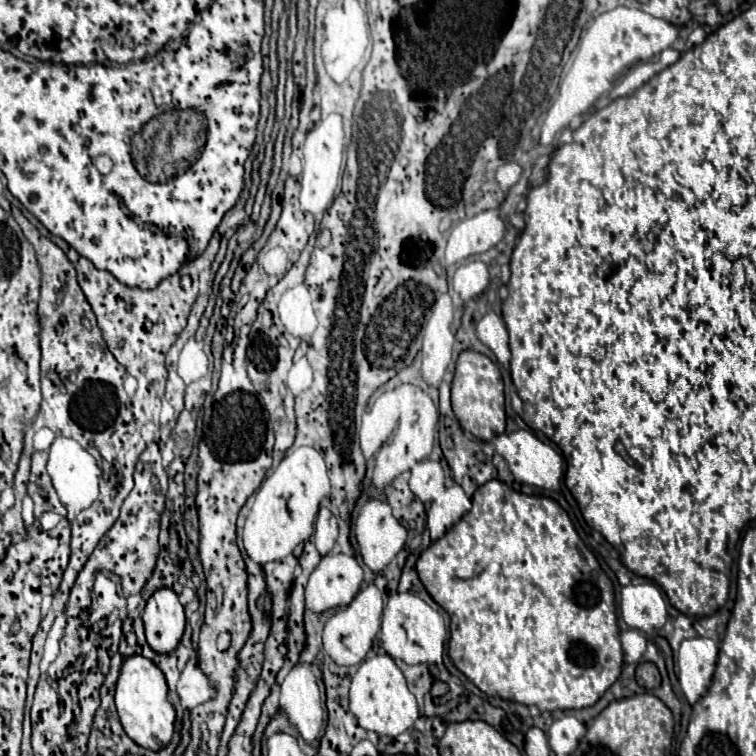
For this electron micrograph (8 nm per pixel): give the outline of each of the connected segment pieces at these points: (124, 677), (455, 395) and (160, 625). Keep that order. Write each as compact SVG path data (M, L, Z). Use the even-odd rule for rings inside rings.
M130 656L126 658L118 686L116 686L116 708L120 716L120 724L124 732L138 744L152 752L168 746L174 734L174 720L176 712L168 700L168 686L164 674L144 656Z
M464 350L458 356L454 382L452 382L452 410L460 426L480 440L492 440L506 430L504 412L504 384L498 366L484 354L474 350Z
M156 590L144 608L142 620L148 646L154 652L170 654L176 650L184 634L184 606L172 590Z

